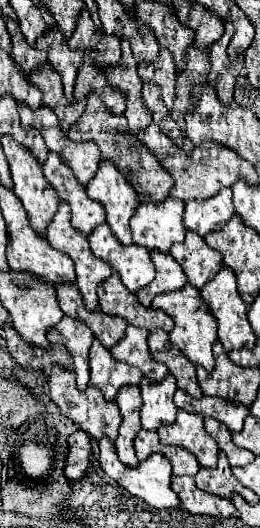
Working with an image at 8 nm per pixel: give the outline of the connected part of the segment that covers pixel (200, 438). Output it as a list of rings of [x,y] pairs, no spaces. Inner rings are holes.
[[[178,411],[178,419],[174,425],[162,425],[162,429],[156,431],[160,441],[164,445],[174,445],[190,451],[200,467],[214,469],[218,463],[218,445],[214,445],[214,439],[208,437],[204,429],[204,417],[190,415],[186,411]]]

